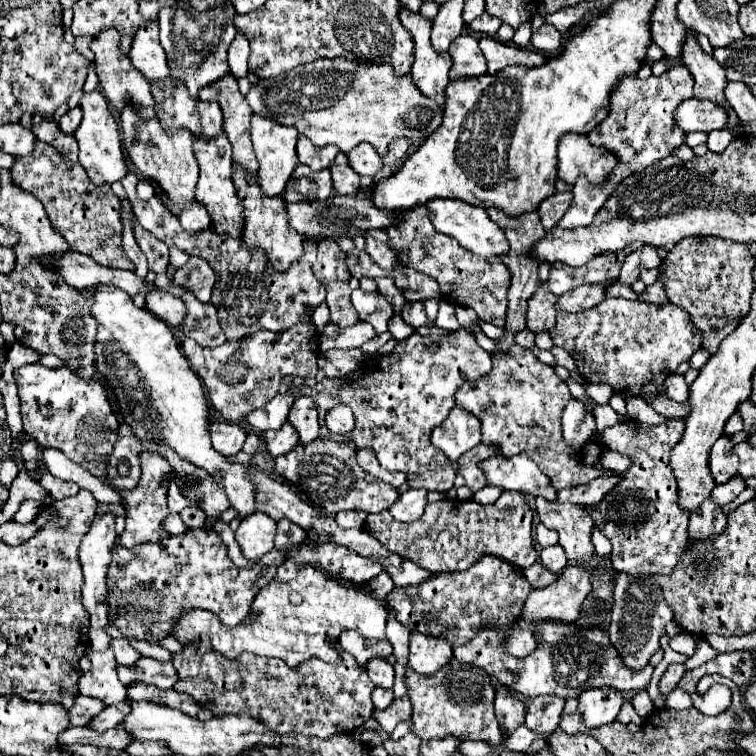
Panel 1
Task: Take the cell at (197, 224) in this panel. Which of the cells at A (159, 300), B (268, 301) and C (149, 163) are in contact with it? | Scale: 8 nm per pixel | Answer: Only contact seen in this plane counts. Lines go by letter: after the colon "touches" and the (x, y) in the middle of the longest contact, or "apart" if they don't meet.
A: apart
B: touches (185, 229)
C: touches (186, 206)

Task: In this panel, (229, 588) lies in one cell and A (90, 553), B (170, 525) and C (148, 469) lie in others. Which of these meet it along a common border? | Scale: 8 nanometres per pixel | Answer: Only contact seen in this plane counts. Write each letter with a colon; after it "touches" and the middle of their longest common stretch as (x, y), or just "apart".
A: touches (106, 585)
B: touches (181, 533)
C: touches (141, 543)

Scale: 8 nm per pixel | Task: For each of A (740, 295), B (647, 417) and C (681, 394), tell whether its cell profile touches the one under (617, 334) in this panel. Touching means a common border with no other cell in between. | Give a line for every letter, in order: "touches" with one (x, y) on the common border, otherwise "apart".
A: touches (680, 307)
B: touches (633, 396)
C: touches (665, 381)

